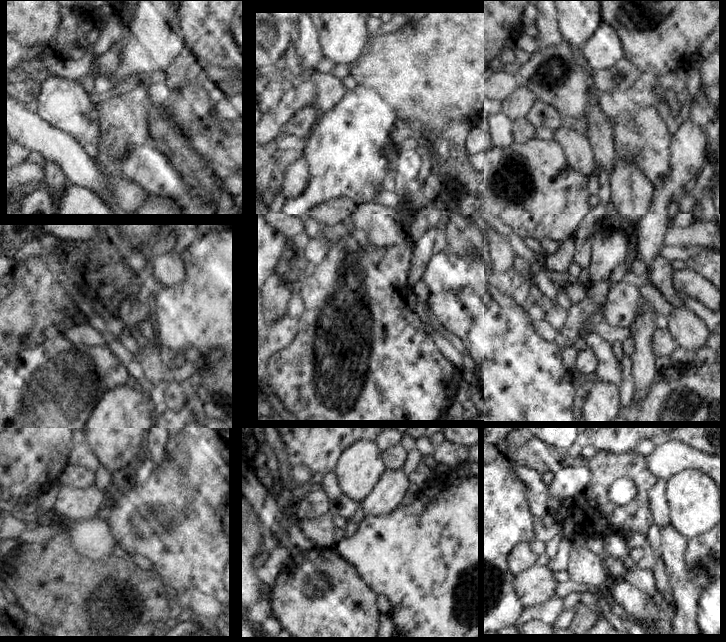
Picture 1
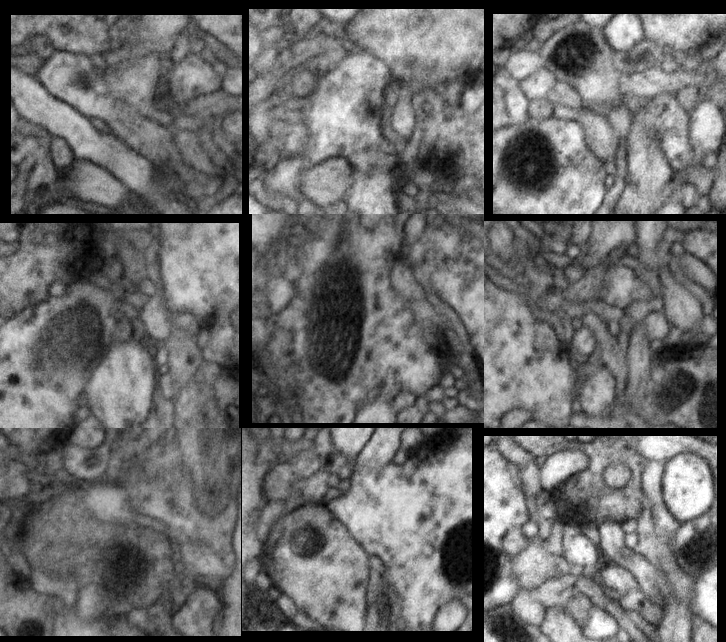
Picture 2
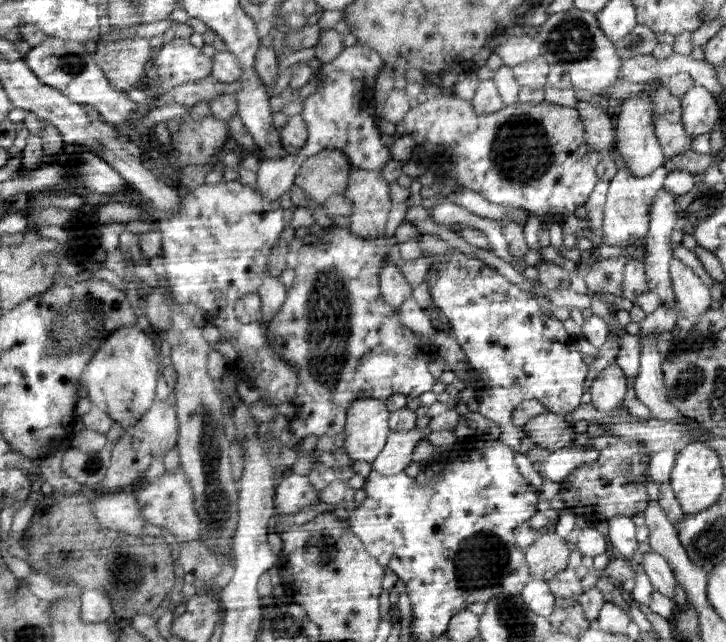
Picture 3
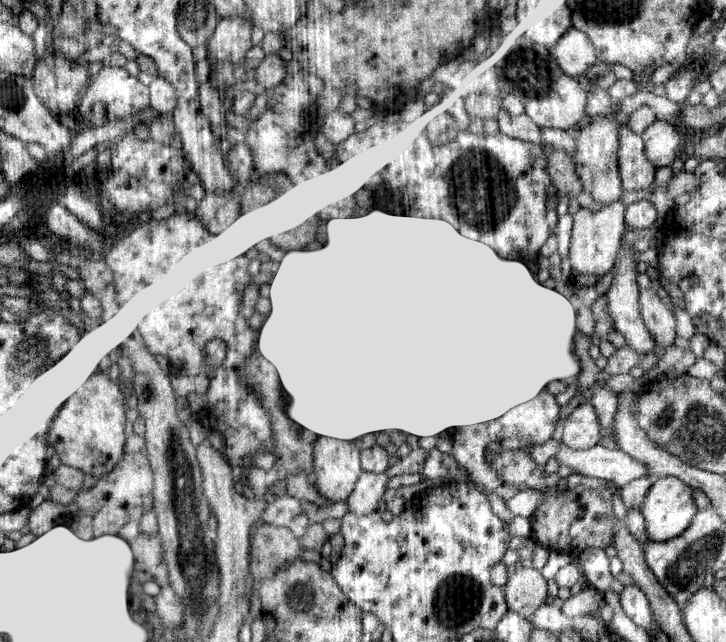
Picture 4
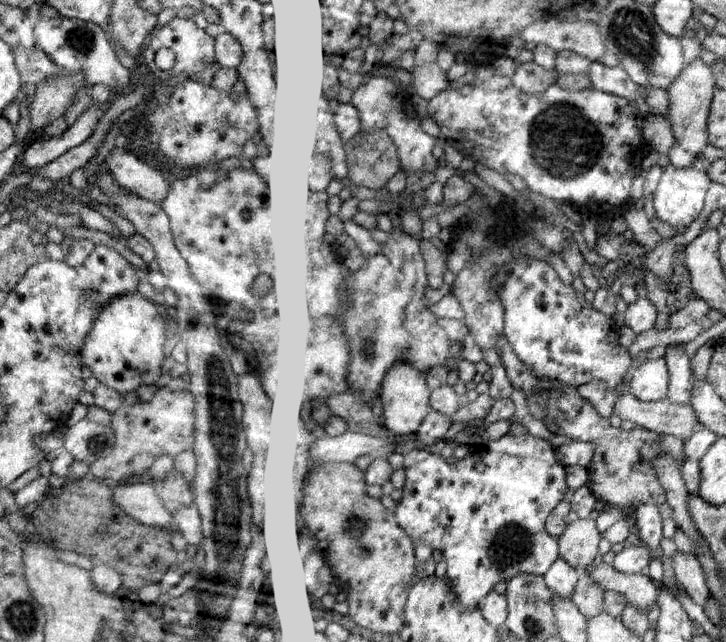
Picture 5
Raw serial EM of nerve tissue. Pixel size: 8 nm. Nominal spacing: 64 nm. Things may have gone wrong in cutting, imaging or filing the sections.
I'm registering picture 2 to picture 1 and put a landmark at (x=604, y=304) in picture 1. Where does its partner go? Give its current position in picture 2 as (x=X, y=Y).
(x=601, y=286)

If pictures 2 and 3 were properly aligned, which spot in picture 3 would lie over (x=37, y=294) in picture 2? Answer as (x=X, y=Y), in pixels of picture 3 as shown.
(x=41, y=286)

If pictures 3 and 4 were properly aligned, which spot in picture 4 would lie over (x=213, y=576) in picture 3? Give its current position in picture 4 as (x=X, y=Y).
(x=191, y=629)

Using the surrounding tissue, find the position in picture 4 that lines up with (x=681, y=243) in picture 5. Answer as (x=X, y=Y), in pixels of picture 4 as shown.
(x=601, y=289)

